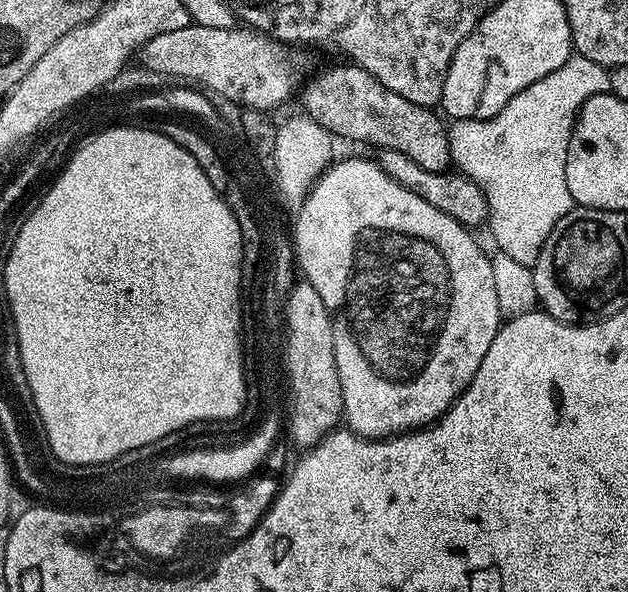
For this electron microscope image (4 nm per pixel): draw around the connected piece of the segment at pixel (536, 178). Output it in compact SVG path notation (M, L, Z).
M579 55L568 58L558 71L530 83L498 115L485 121L462 119L452 121L448 129L448 146L452 156L452 165L471 181L478 183L486 195L488 203L487 228L492 228L492 237L496 240L495 248L510 255L515 262L532 266L542 251L542 243L554 231L554 223L562 219L574 207L570 187L566 187L566 151L570 147L570 135L576 126L576 116L588 97L609 92L611 79L609 70Z

